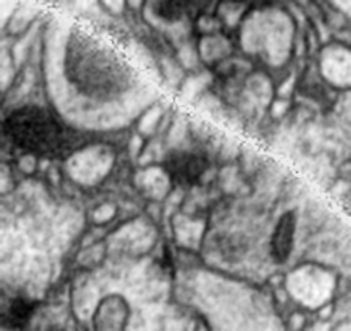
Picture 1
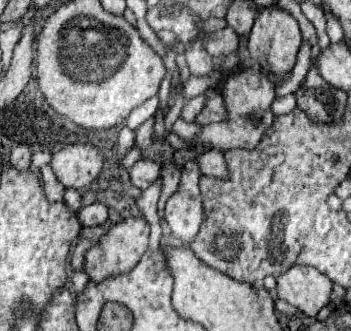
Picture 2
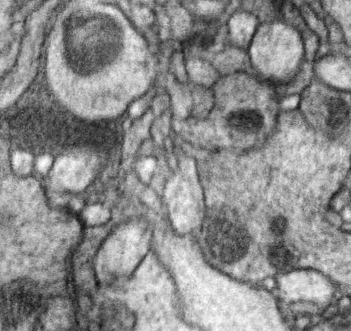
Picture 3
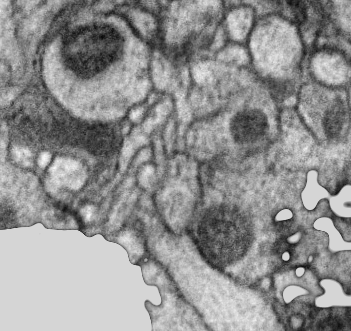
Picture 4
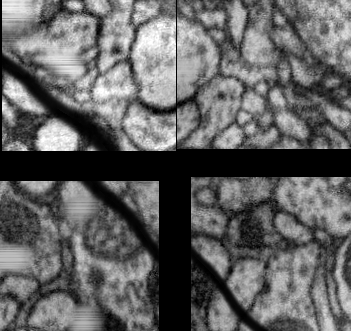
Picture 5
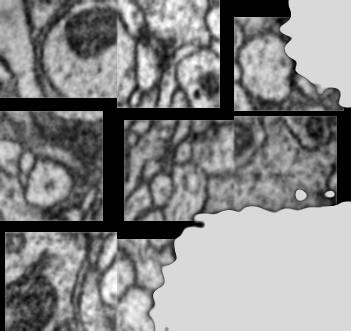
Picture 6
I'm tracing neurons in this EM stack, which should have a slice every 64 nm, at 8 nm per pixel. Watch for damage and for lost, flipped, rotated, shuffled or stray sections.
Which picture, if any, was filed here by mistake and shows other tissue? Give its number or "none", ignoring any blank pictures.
5

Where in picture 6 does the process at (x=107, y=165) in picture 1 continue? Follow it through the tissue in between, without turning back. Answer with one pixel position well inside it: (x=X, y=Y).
(x=50, y=183)

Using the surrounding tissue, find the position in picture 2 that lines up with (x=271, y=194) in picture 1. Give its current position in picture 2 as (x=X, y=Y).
(x=261, y=187)

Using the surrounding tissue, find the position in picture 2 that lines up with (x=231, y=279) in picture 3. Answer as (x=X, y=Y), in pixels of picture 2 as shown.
(x=231, y=278)

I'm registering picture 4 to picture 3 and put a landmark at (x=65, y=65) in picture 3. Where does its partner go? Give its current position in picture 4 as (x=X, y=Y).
(x=62, y=71)

